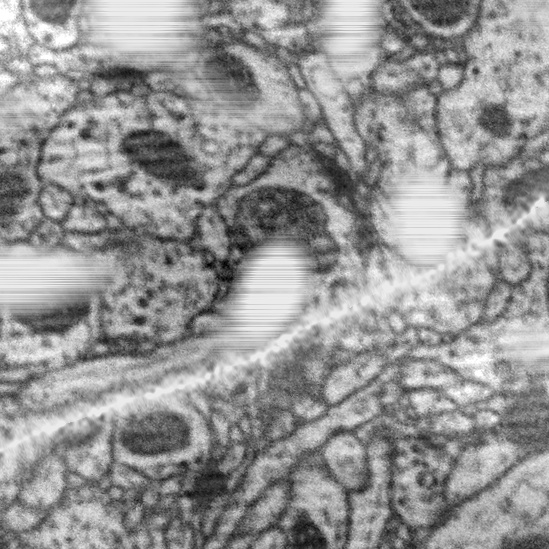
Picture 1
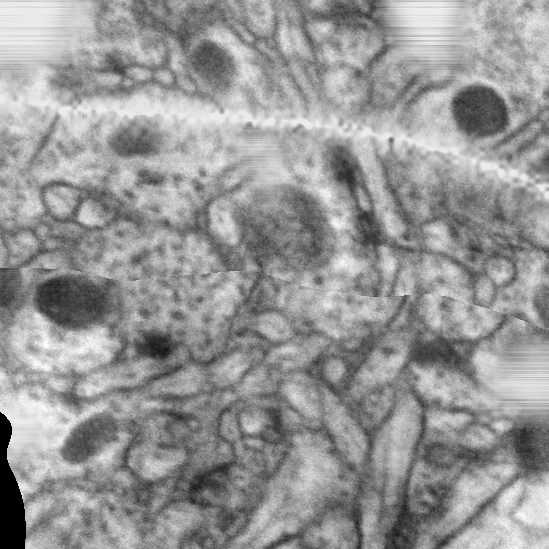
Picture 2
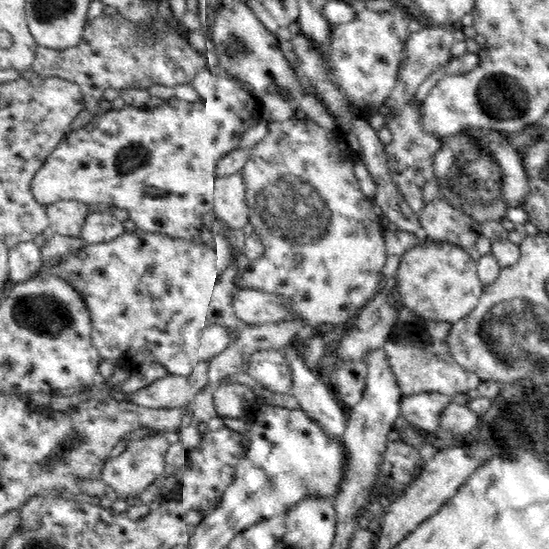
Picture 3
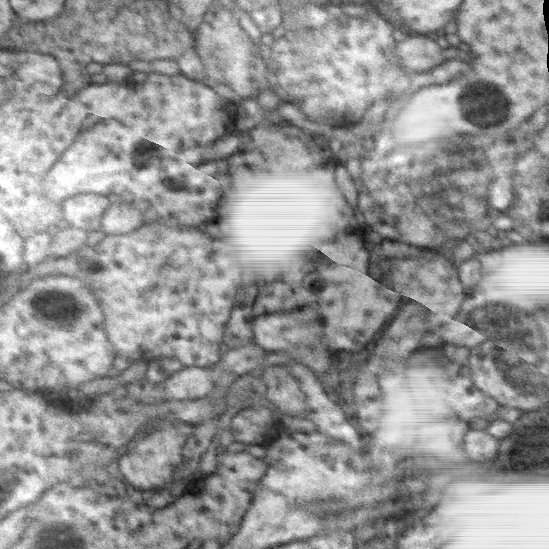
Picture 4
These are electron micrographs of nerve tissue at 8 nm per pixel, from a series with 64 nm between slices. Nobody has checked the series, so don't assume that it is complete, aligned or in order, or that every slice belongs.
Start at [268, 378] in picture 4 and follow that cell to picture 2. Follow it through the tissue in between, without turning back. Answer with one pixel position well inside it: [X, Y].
[301, 391]

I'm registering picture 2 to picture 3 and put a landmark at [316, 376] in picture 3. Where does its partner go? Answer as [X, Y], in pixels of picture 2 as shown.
[340, 395]

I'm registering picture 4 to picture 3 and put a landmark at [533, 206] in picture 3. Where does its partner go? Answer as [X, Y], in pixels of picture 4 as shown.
[515, 213]

